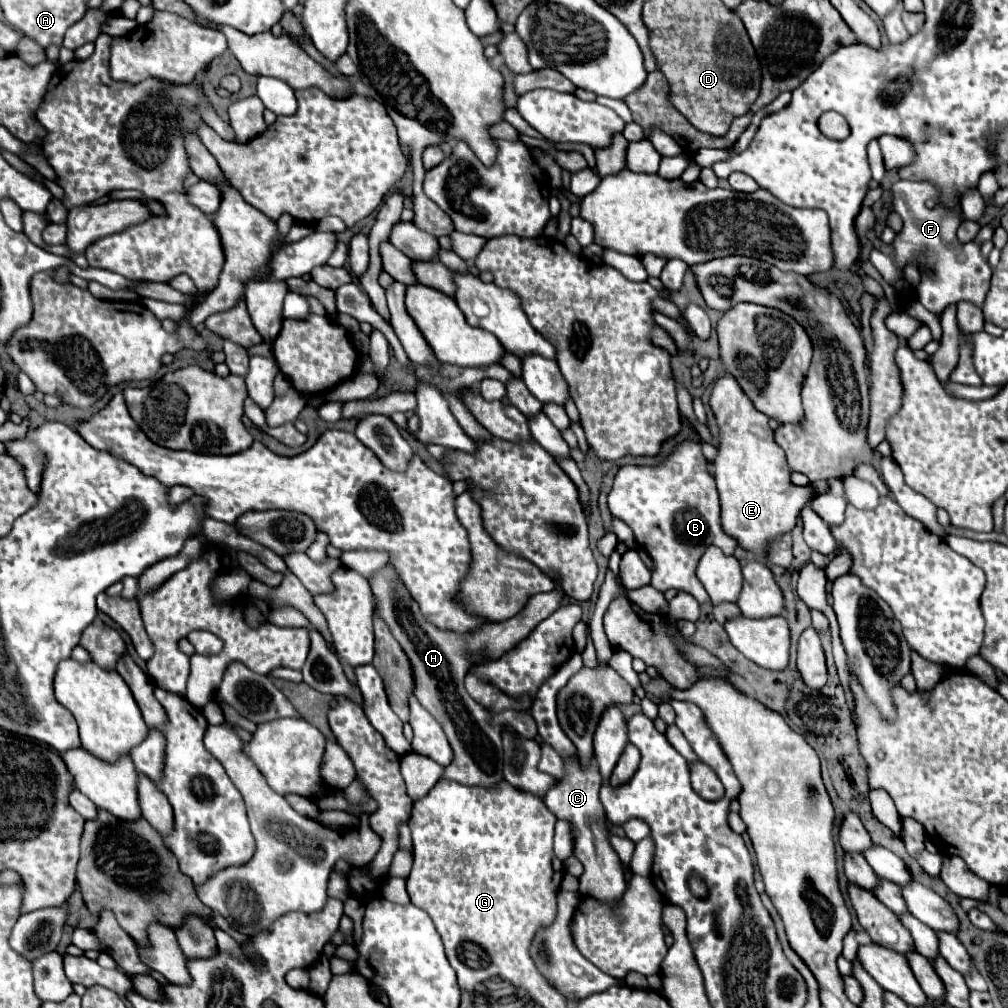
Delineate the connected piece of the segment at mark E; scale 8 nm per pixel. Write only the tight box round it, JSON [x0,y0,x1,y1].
[710,375,828,559]

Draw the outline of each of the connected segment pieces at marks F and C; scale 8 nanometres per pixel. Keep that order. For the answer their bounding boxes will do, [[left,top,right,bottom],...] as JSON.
[[869,181,992,313],[544,763,626,907]]

